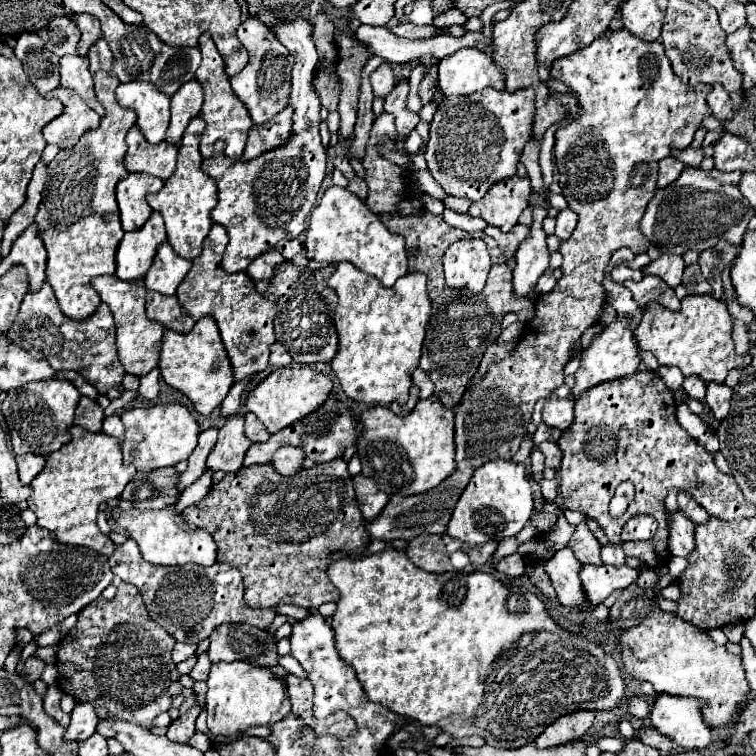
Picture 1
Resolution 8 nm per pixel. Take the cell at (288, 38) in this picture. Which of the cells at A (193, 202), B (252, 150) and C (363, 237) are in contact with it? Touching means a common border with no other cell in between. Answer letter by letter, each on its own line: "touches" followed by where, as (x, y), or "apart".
A: touches (216, 189)
B: touches (277, 147)
C: touches (310, 214)

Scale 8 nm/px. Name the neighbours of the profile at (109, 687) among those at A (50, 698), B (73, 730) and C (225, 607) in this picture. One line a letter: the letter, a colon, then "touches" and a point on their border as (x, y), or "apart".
A: touches (59, 688)
B: touches (91, 706)
C: touches (148, 612)

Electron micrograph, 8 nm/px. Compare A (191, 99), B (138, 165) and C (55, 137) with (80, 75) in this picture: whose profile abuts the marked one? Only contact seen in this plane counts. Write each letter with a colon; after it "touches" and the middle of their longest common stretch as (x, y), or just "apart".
A: apart
B: apart
C: touches (85, 103)

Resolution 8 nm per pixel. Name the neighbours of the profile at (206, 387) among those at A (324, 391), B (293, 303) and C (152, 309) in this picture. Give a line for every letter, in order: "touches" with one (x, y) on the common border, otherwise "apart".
A: apart
B: apart
C: touches (181, 333)

